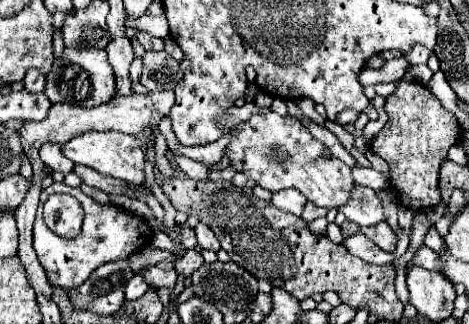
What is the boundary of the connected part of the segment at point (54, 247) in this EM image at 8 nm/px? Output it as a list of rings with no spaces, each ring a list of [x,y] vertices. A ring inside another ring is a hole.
[[[52,184],[50,188],[42,190],[40,194],[40,204],[38,204],[38,212],[36,212],[36,220],[34,220],[34,250],[38,254],[38,260],[42,264],[42,268],[46,270],[46,276],[50,280],[50,284],[56,284],[64,290],[72,290],[74,286],[80,286],[92,270],[96,270],[102,264],[114,262],[114,260],[122,260],[128,258],[130,254],[134,254],[136,250],[144,248],[150,244],[152,240],[152,228],[148,226],[148,222],[124,208],[112,206],[112,204],[100,204],[94,202],[92,198],[88,198],[86,194],[82,194],[80,188],[70,188],[66,184]],[[54,192],[66,192],[74,198],[78,198],[78,202],[82,204],[86,216],[84,216],[84,224],[82,224],[82,232],[72,238],[60,238],[54,232],[48,230],[48,226],[42,220],[42,206],[46,202],[46,198]]]

